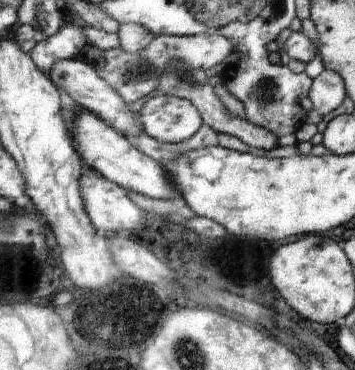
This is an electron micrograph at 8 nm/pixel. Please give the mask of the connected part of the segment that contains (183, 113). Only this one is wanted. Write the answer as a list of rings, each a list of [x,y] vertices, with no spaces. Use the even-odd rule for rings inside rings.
[[[172,95],[153,96],[140,110],[143,132],[165,143],[182,143],[204,124],[200,111],[189,100]]]

